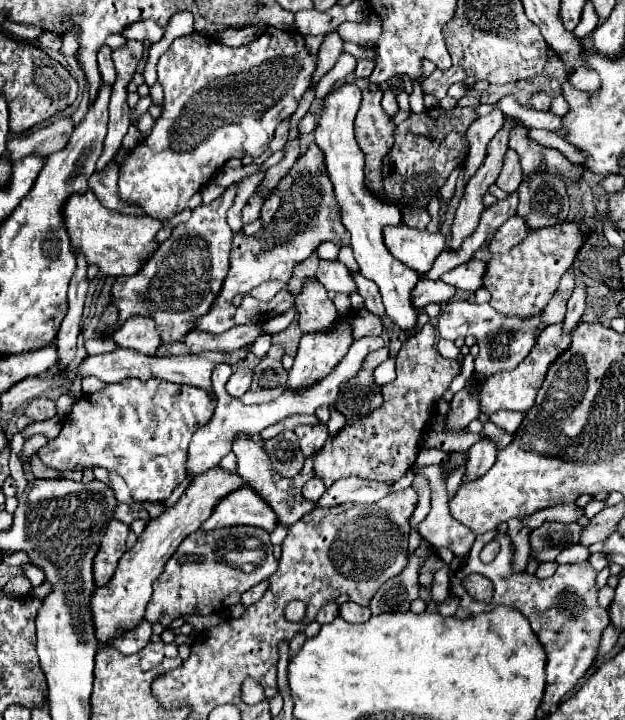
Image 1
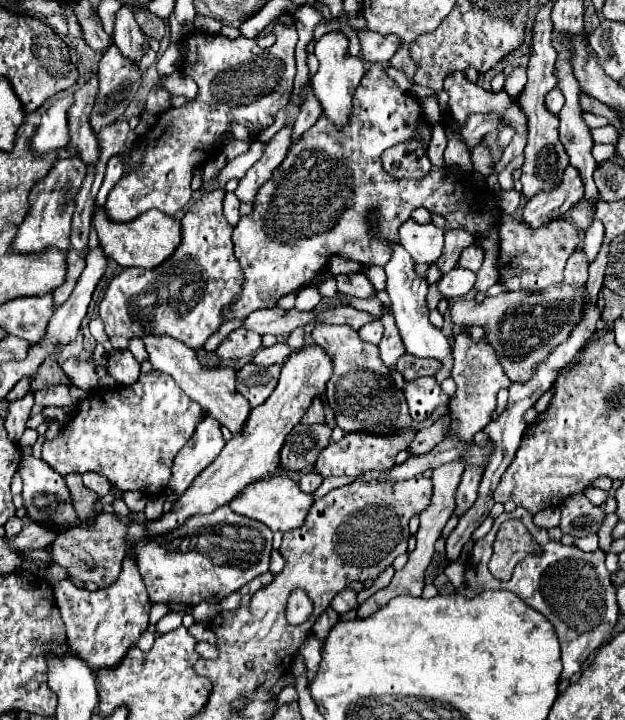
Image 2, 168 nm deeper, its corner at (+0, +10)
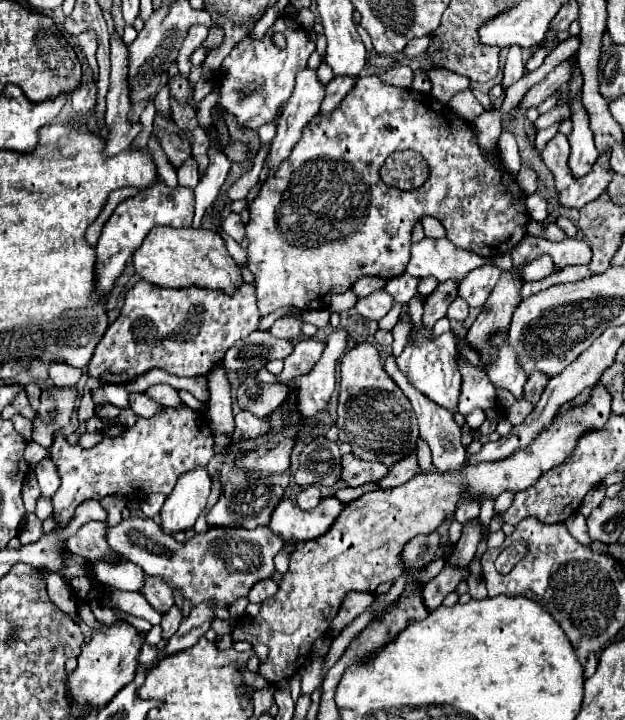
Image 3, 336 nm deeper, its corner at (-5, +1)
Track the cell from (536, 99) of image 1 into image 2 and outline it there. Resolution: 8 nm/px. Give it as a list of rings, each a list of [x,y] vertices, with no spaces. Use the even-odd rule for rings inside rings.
[[[553,88],[553,90],[547,94],[545,106],[547,106],[547,110],[549,110],[551,114],[559,114],[559,110],[563,108],[563,94],[561,94],[559,88]]]

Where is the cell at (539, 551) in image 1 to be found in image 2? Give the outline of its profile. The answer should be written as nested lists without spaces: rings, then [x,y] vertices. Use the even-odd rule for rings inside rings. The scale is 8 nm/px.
[[[575,494],[561,506],[561,530],[571,536],[597,534],[605,516],[601,506],[591,504],[583,494]]]

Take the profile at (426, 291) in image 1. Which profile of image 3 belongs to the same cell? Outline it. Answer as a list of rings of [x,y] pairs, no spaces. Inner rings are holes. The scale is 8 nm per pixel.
[[[482,265],[470,271],[458,285],[458,297],[462,297],[470,307],[482,307],[504,273],[506,271],[496,265]]]

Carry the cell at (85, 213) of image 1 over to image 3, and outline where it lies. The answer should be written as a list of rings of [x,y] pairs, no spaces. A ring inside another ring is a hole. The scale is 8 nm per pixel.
[[[156,225],[148,235],[146,241],[134,251],[132,263],[136,273],[154,285],[160,287],[212,287],[224,289],[232,293],[240,283],[242,275],[236,261],[228,255],[226,245],[220,235],[208,229],[172,229],[164,225]]]

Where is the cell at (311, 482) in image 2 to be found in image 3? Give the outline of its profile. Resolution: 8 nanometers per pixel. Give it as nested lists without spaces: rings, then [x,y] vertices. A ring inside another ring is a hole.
[[[312,485],[312,487],[306,487],[306,489],[302,489],[302,491],[298,493],[298,497],[296,497],[296,503],[298,503],[298,507],[302,507],[304,511],[308,511],[308,509],[316,507],[316,505],[320,503],[320,499],[322,499],[320,487]]]

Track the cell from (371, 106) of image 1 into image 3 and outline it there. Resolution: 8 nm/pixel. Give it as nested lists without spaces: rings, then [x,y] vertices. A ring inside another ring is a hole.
[[[370,75],[370,77],[360,77],[352,91],[342,99],[340,107],[336,111],[332,111],[332,115],[318,115],[316,119],[312,119],[312,123],[308,123],[308,129],[304,129],[304,135],[300,139],[300,143],[296,143],[292,155],[280,165],[280,171],[276,171],[276,175],[272,179],[268,179],[268,183],[264,183],[264,187],[260,189],[258,197],[248,205],[250,209],[250,223],[246,225],[246,265],[248,269],[254,273],[256,279],[256,289],[258,289],[258,309],[262,315],[268,315],[280,307],[296,307],[300,311],[310,311],[310,309],[326,309],[330,305],[330,297],[334,293],[344,293],[346,289],[352,287],[352,283],[362,277],[362,275],[374,275],[374,277],[382,277],[382,279],[392,279],[404,273],[408,259],[410,259],[410,233],[412,227],[424,217],[424,215],[432,215],[436,219],[440,219],[446,227],[446,237],[460,249],[468,249],[468,251],[476,251],[476,255],[480,257],[498,257],[508,253],[512,247],[516,247],[516,243],[522,241],[524,233],[526,233],[526,223],[530,219],[528,211],[526,211],[526,203],[524,203],[526,195],[522,193],[522,189],[518,187],[516,179],[504,171],[504,167],[494,167],[490,165],[482,151],[478,149],[476,143],[476,133],[474,129],[462,119],[458,117],[448,105],[436,103],[434,99],[430,101],[428,95],[412,91],[412,89],[400,89],[394,87],[390,83],[384,83],[380,77]],[[406,149],[420,149],[422,157],[427,161],[430,167],[430,181],[426,181],[420,189],[412,189],[412,191],[400,191],[394,189],[390,185],[386,185],[380,179],[380,167],[384,165],[384,159],[394,153],[394,151],[406,151]]]

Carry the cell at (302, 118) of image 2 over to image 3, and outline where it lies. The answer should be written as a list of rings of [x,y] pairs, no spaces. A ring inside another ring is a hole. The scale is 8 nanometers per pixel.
[[[332,79],[326,85],[326,95],[324,95],[322,105],[320,105],[320,115],[332,113],[340,105],[344,95],[352,89],[352,85],[354,85],[354,79]]]

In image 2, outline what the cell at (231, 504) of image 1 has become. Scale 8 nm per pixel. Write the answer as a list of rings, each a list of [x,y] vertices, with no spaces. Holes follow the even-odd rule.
[[[269,476],[267,480],[259,480],[259,482],[253,482],[251,486],[245,486],[243,494],[233,498],[229,506],[233,512],[259,520],[259,522],[267,524],[273,532],[285,534],[289,530],[303,526],[303,522],[307,518],[307,510],[311,508],[313,502],[315,502],[315,498],[311,494],[303,494],[299,490],[297,482],[291,480],[289,476]]]

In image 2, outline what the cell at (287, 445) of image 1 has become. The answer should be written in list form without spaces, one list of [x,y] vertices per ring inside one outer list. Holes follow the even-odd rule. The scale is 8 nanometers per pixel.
[[[297,424],[285,440],[281,450],[281,466],[289,472],[313,470],[319,450],[325,450],[331,442],[331,428],[327,424],[305,426]]]

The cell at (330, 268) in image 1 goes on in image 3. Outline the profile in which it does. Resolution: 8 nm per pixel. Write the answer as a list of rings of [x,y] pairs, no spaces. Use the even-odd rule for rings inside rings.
[[[380,289],[380,291],[374,291],[370,293],[368,297],[358,297],[354,309],[366,317],[366,319],[374,319],[374,321],[380,321],[392,307],[392,297]]]

